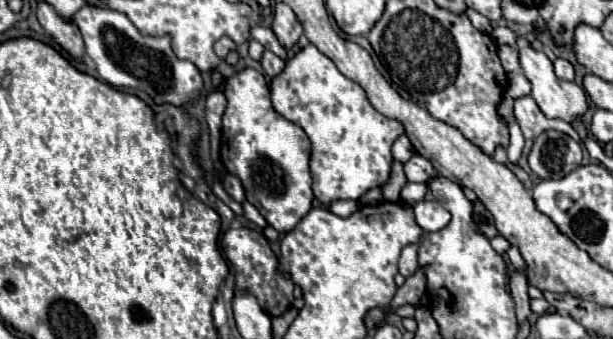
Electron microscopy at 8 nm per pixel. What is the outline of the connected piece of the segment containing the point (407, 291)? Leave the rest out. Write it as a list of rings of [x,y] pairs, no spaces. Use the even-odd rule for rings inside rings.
[[[419,266],[413,276],[405,280],[405,284],[397,290],[395,298],[391,300],[391,308],[397,308],[401,304],[417,304],[423,292],[427,290],[427,278],[425,278],[425,268]]]

